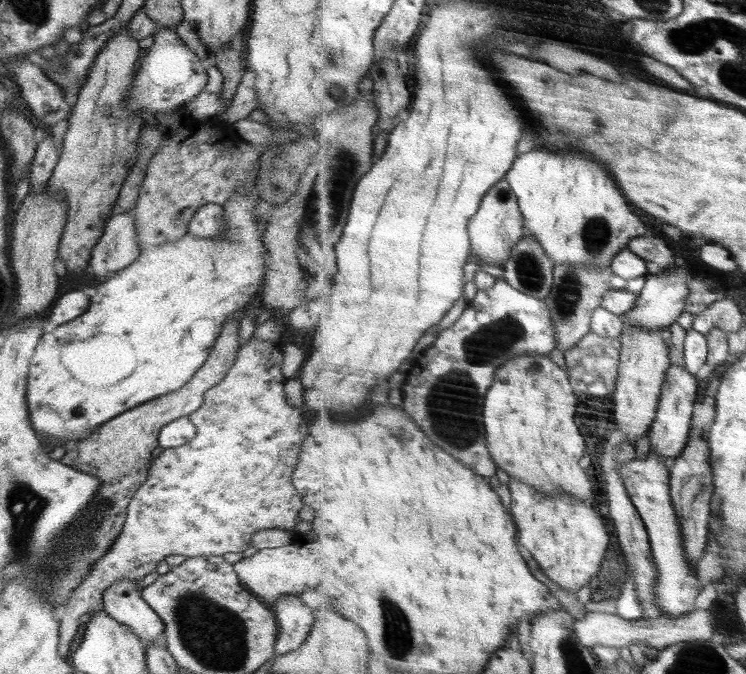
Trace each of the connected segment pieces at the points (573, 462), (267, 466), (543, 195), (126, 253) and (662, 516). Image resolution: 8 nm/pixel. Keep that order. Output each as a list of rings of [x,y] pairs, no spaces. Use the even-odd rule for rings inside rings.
[[[522,355],[514,357],[496,373],[495,384],[490,388],[485,404],[485,422],[488,437],[488,448],[493,459],[504,468],[510,476],[524,480],[536,490],[548,497],[570,493],[582,501],[594,494],[594,484],[588,472],[578,464],[588,446],[576,424],[578,396],[574,392],[574,380],[571,374],[562,370],[548,355]]]
[[[251,337],[246,341],[246,344],[239,347],[239,352],[235,363],[230,368],[230,371],[226,374],[224,379],[214,386],[210,391],[204,395],[202,406],[196,410],[196,412],[189,415],[187,418],[194,424],[196,428],[195,437],[187,442],[184,446],[170,448],[163,451],[158,457],[153,457],[152,464],[147,474],[147,479],[142,483],[142,486],[138,488],[136,495],[132,498],[126,509],[125,523],[123,524],[122,532],[116,537],[114,544],[108,549],[108,552],[104,554],[103,558],[93,566],[90,574],[84,577],[84,580],[77,586],[75,590],[69,594],[69,597],[65,599],[65,602],[58,606],[58,619],[60,627],[60,642],[58,643],[58,654],[64,658],[70,650],[70,642],[74,640],[74,635],[78,632],[78,626],[80,626],[79,618],[82,614],[88,614],[95,610],[104,610],[103,592],[112,586],[117,580],[138,580],[144,578],[145,575],[150,572],[156,571],[156,566],[159,562],[170,554],[182,554],[187,557],[209,557],[212,556],[224,556],[228,552],[244,552],[250,547],[252,535],[256,531],[268,530],[268,529],[282,529],[288,531],[295,531],[298,533],[301,530],[307,520],[307,514],[305,509],[305,502],[298,495],[295,490],[295,486],[292,486],[290,482],[290,476],[296,468],[296,462],[298,462],[298,452],[300,452],[300,444],[304,442],[306,434],[308,434],[308,426],[304,424],[306,415],[303,411],[297,394],[293,388],[293,385],[284,377],[282,373],[282,362],[284,362],[284,353],[281,350],[282,342],[272,343],[269,341],[260,341],[255,337]]]
[[[534,150],[516,159],[512,171],[505,179],[511,181],[516,196],[519,196],[528,233],[541,242],[556,266],[575,264],[589,268],[608,268],[618,254],[629,248],[635,238],[646,236],[650,232],[642,218],[634,214],[628,198],[622,194],[618,182],[608,174],[608,170],[578,152],[560,154],[552,150]]]
[[[133,210],[112,214],[105,224],[103,235],[94,245],[86,272],[96,276],[96,282],[126,268],[140,256],[136,240]]]
[[[651,450],[646,459],[633,460],[619,471],[651,536],[653,553],[660,571],[659,584],[655,587],[657,599],[663,606],[662,617],[681,617],[696,610],[694,602],[702,594],[704,584],[698,579],[697,568],[687,557],[683,528],[672,499],[671,463],[665,456]]]

